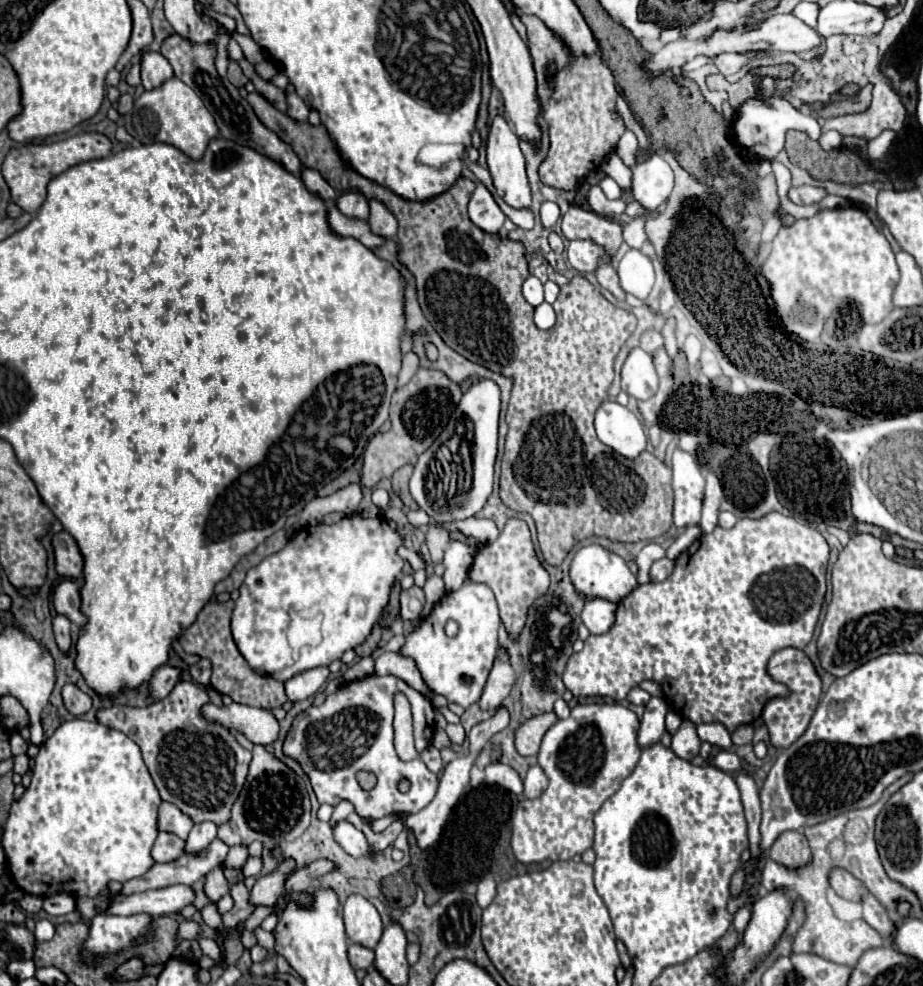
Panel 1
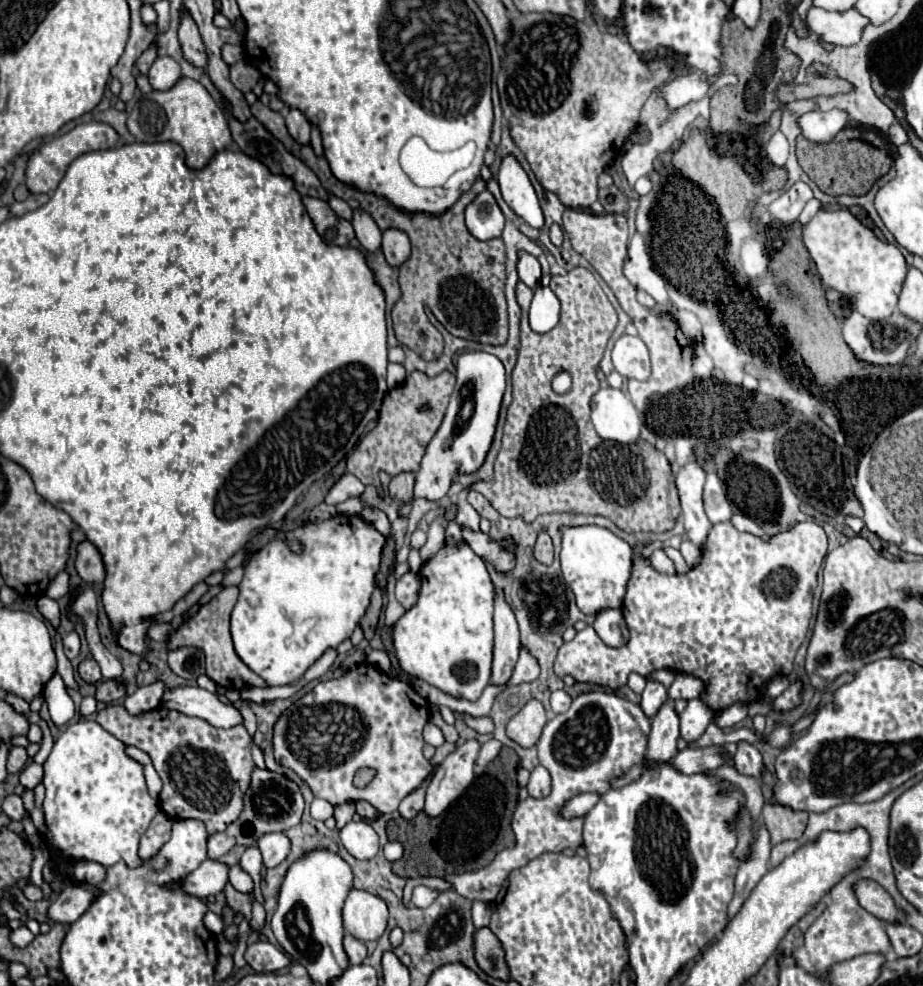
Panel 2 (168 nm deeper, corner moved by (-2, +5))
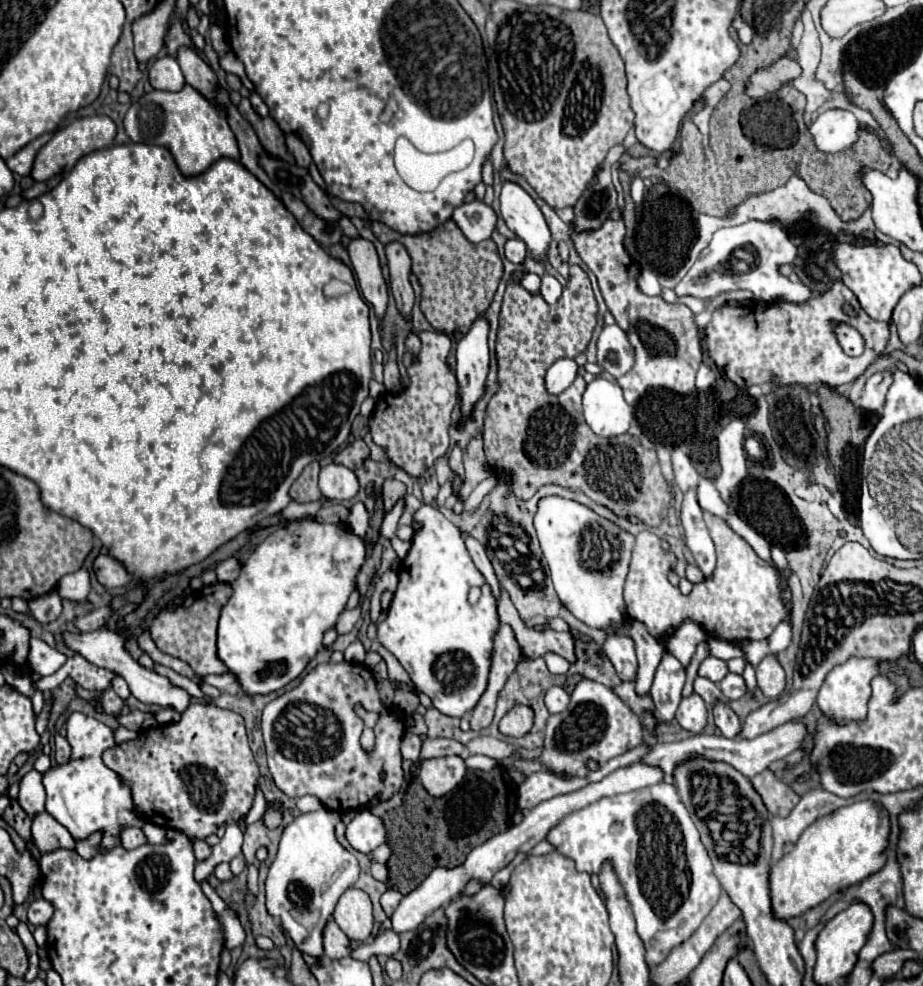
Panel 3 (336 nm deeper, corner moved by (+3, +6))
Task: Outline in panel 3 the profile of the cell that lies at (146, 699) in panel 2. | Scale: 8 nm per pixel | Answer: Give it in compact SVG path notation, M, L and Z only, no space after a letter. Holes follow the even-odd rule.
M108 688L108 690L104 690L104 694L100 698L100 706L104 708L106 714L118 714L126 706L126 702L112 688Z

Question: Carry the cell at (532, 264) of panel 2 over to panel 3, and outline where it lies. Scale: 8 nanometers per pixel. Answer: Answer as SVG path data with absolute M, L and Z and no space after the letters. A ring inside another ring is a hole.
M508 240L506 242L506 250L504 250L504 256L514 262L514 264L522 264L528 256L526 252L526 244L522 244L522 240Z

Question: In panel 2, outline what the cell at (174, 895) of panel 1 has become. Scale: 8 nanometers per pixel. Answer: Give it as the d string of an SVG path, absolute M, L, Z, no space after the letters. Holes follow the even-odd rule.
M205 859L187 879L185 879L185 891L199 897L199 899L207 899L209 895L217 895L223 891L225 883L227 883L227 873L229 867L221 861L211 861Z

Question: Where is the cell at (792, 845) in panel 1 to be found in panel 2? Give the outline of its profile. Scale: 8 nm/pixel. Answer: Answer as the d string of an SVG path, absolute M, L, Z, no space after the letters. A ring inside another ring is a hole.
M767 801L763 805L763 821L775 845L785 839L799 839L807 825L807 813Z

